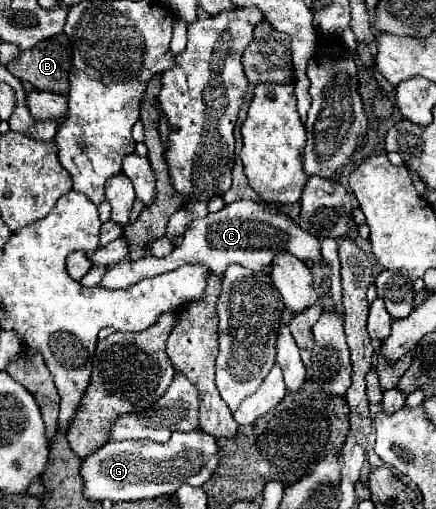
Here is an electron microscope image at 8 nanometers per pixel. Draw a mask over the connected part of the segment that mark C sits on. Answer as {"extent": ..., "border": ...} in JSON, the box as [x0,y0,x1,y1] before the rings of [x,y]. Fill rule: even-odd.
{"extent":[100,201,322,289],"border":[[[234,201],[230,205],[224,205],[216,213],[208,213],[206,217],[194,221],[188,231],[184,233],[184,241],[168,255],[168,257],[142,257],[138,261],[120,261],[112,267],[108,267],[106,275],[100,281],[100,287],[104,289],[126,289],[140,279],[156,277],[166,271],[178,269],[186,263],[200,263],[206,265],[214,275],[222,275],[228,265],[238,263],[250,271],[264,271],[272,265],[274,255],[288,251],[290,255],[298,257],[304,263],[322,263],[322,251],[320,251],[320,239],[300,229],[288,215],[284,215],[278,209],[272,209],[266,203],[254,203],[254,201]]]}

